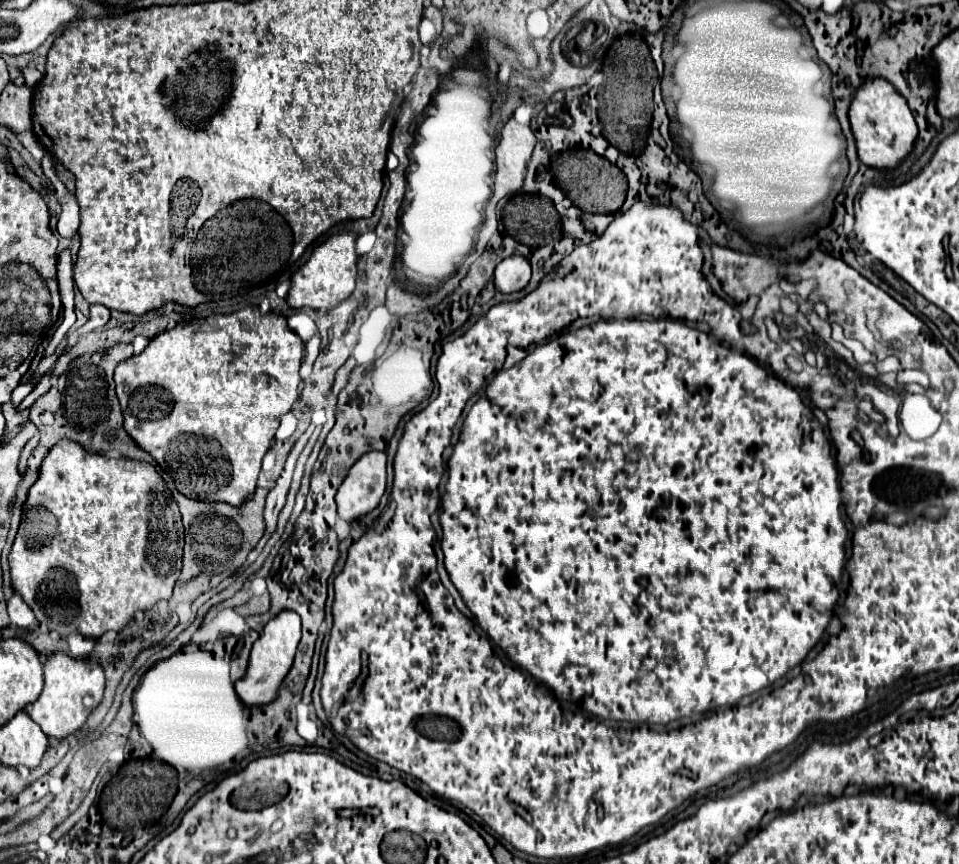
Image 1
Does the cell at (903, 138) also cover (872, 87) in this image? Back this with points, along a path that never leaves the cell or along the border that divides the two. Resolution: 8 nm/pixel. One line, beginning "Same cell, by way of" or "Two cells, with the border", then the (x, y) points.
Same cell, by way of (882, 115)

